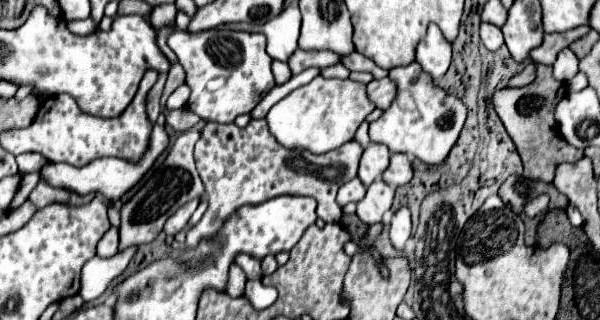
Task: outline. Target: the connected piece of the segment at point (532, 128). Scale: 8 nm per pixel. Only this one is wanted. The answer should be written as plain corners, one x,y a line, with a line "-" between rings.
537,66
537,78
533,84
525,88
503,88
493,94
493,106
505,124
511,140
515,142
519,156
525,166
527,180
543,180
551,182
555,176
555,168
562,162
574,163
584,156
583,150
575,150
569,146
563,136
557,132
553,110
559,102
559,94
565,94
567,86
553,78
551,66

